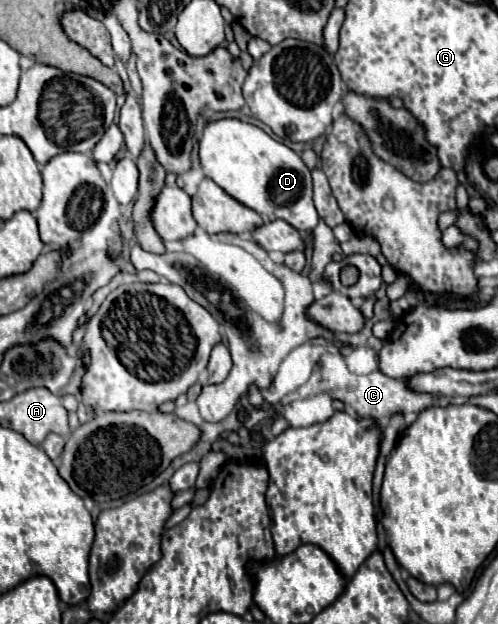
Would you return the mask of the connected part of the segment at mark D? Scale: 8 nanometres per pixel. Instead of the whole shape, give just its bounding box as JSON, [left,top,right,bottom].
[200,119,318,231]

